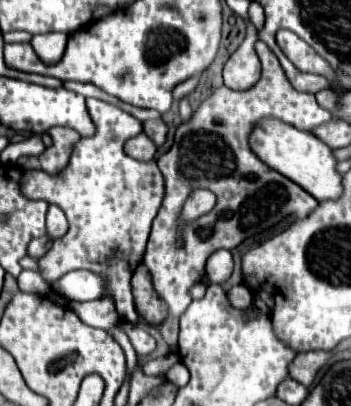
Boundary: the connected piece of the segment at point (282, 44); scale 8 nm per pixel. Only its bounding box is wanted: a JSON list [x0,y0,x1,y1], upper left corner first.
[275,30,335,80]

